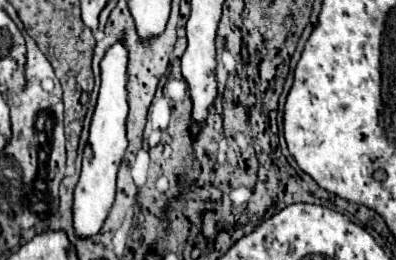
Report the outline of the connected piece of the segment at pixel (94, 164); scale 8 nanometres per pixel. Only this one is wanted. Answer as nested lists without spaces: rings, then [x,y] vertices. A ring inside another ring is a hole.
[[[118,42],[114,44],[100,68],[102,68],[102,86],[100,86],[100,96],[98,96],[98,104],[92,116],[92,124],[90,124],[90,138],[88,144],[84,148],[84,160],[82,160],[82,174],[80,180],[76,184],[74,190],[74,206],[72,206],[72,214],[74,214],[74,232],[78,238],[86,238],[86,236],[94,236],[100,232],[112,202],[114,202],[114,194],[116,194],[116,172],[120,166],[120,160],[126,152],[126,114],[128,114],[128,98],[126,98],[126,48]]]

